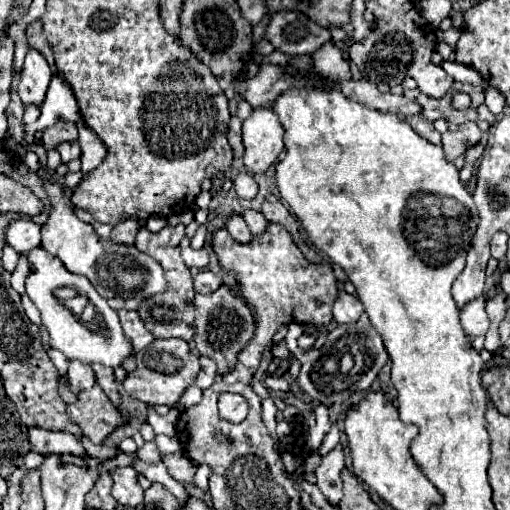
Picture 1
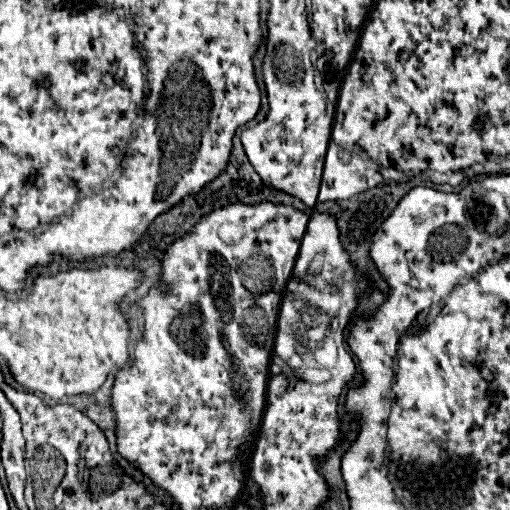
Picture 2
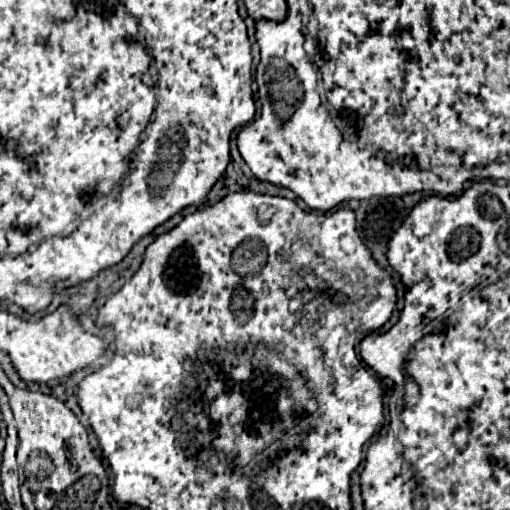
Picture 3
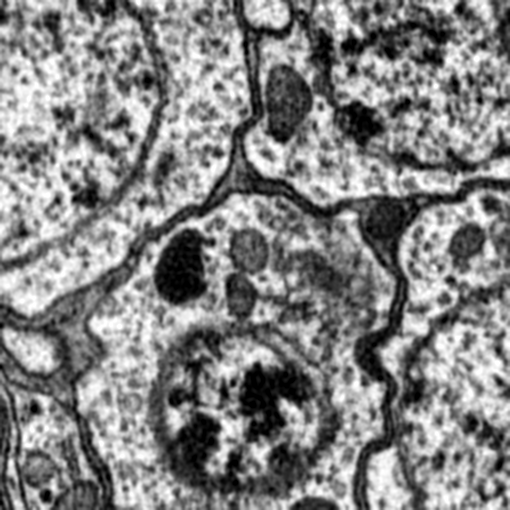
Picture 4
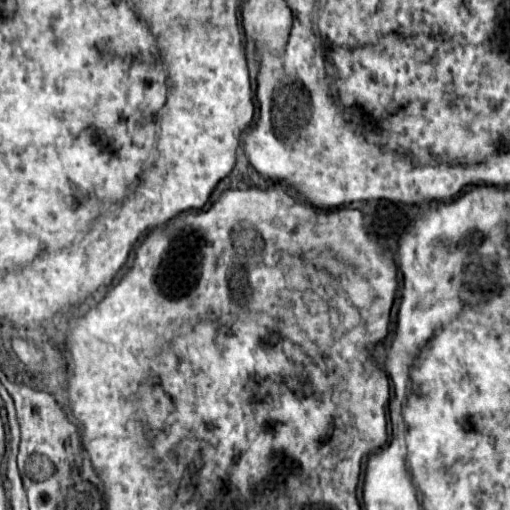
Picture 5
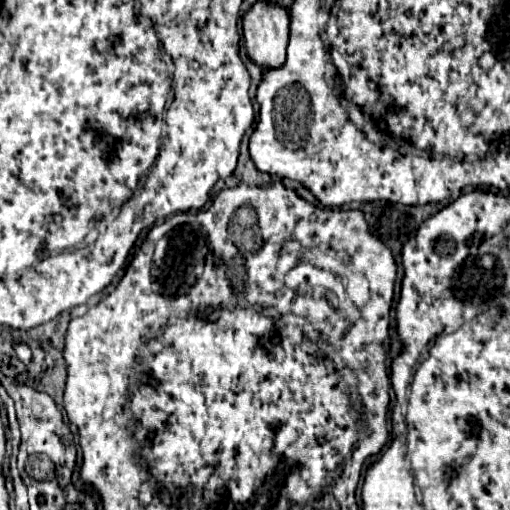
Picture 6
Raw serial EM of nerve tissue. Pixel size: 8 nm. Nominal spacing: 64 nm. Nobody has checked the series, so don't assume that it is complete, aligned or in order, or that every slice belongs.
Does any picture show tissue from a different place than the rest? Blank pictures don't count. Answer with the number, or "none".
1

